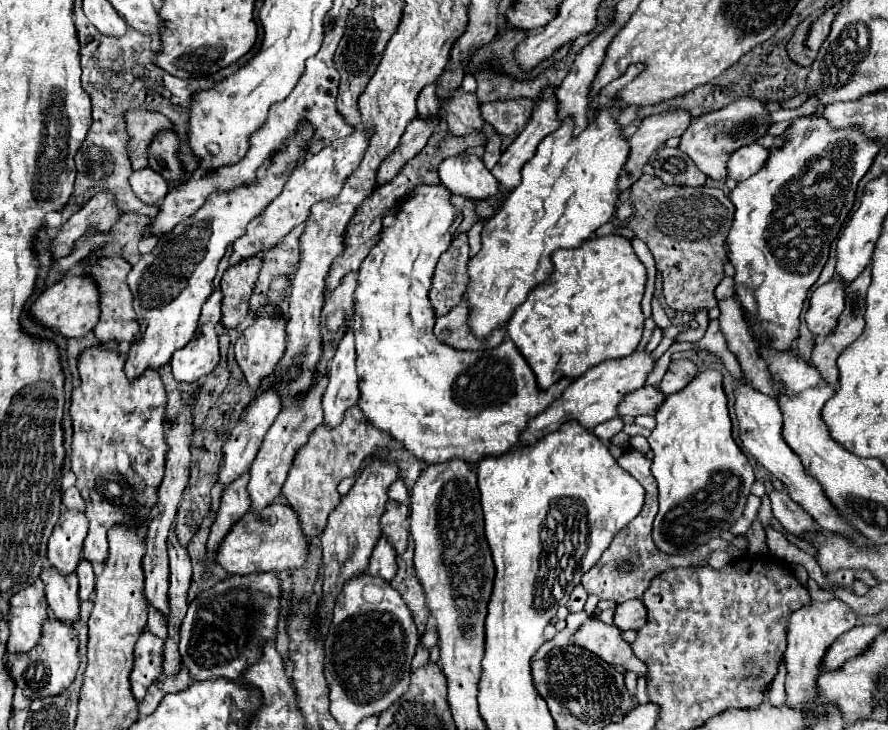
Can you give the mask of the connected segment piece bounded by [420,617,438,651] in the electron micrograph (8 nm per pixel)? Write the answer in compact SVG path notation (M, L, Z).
M430 617L430 619L428 619L428 629L426 629L426 633L422 635L420 645L422 645L422 647L428 651L428 649L432 649L436 643L438 643L438 635L436 635L436 623L434 623L434 619Z

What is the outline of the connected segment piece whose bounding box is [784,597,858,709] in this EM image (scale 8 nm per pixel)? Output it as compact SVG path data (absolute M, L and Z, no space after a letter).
M830 599L830 601L812 601L810 607L802 607L790 615L788 623L788 649L784 653L786 667L788 667L788 677L786 677L786 705L804 709L806 705L814 703L816 699L816 679L820 675L820 663L826 653L826 649L834 643L836 637L842 633L850 631L852 627L858 625L856 613L842 603L840 599Z

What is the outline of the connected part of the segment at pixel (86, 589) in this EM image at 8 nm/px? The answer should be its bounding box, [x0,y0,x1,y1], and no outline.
[76,559,96,601]

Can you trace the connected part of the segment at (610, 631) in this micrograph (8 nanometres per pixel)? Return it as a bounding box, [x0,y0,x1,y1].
[572,619,646,677]

